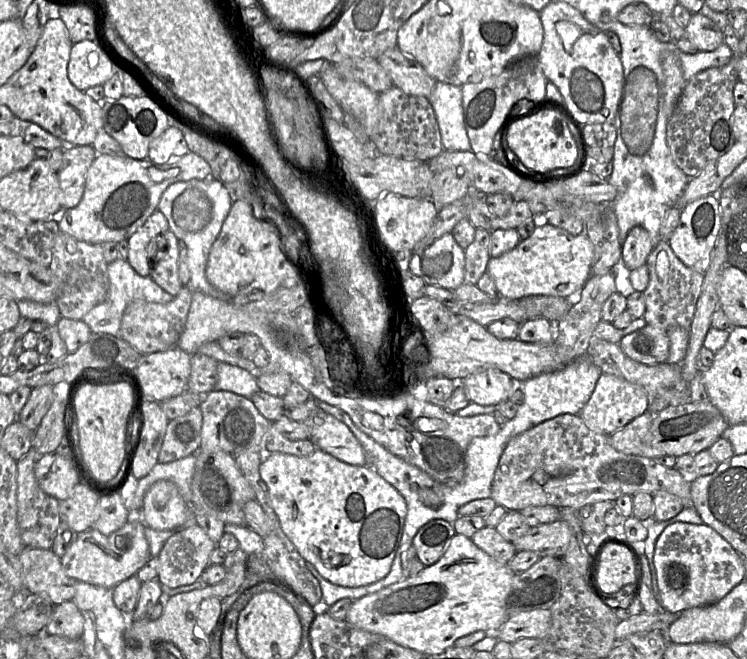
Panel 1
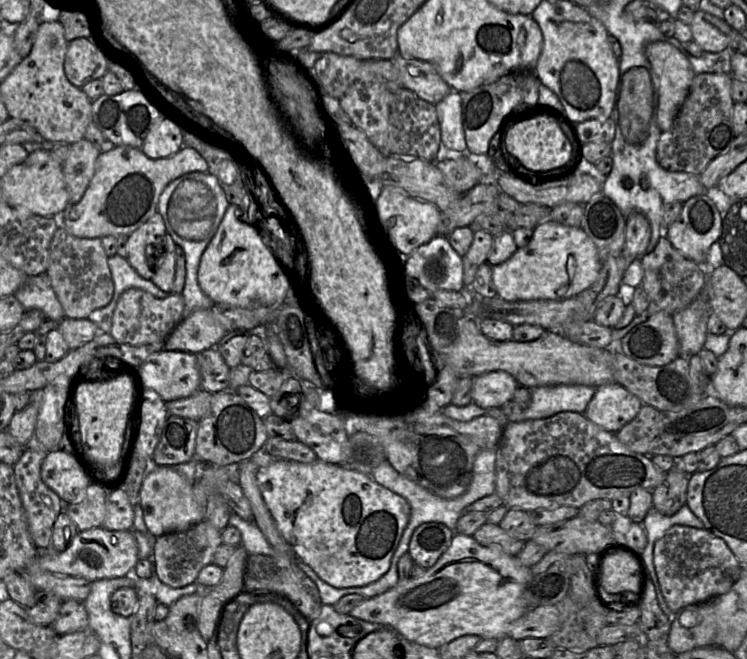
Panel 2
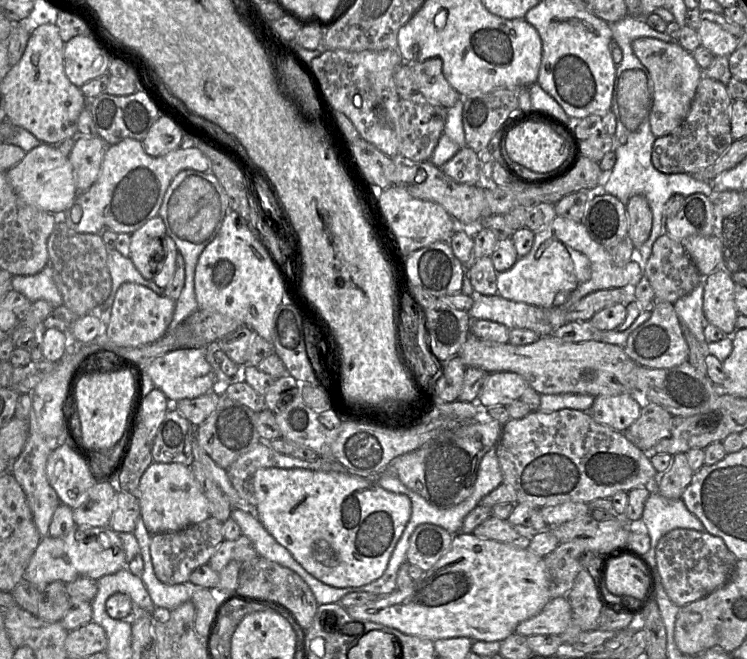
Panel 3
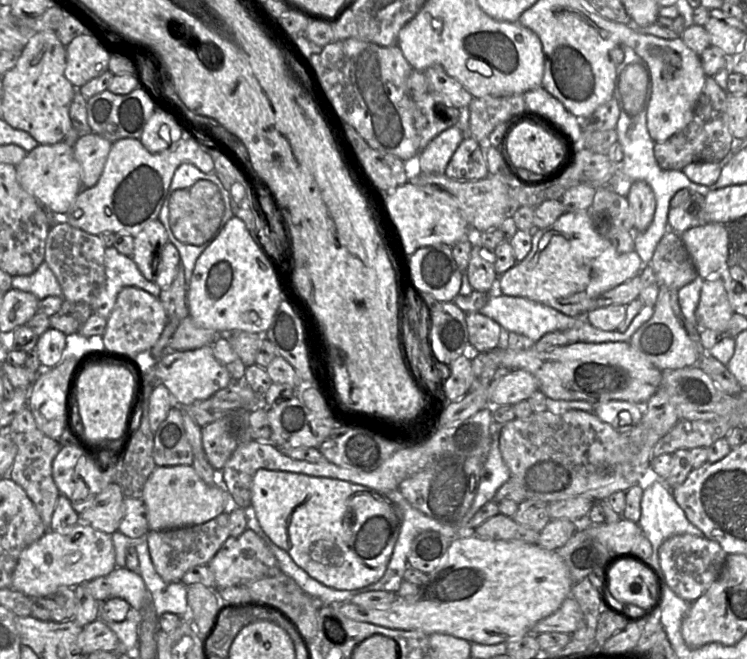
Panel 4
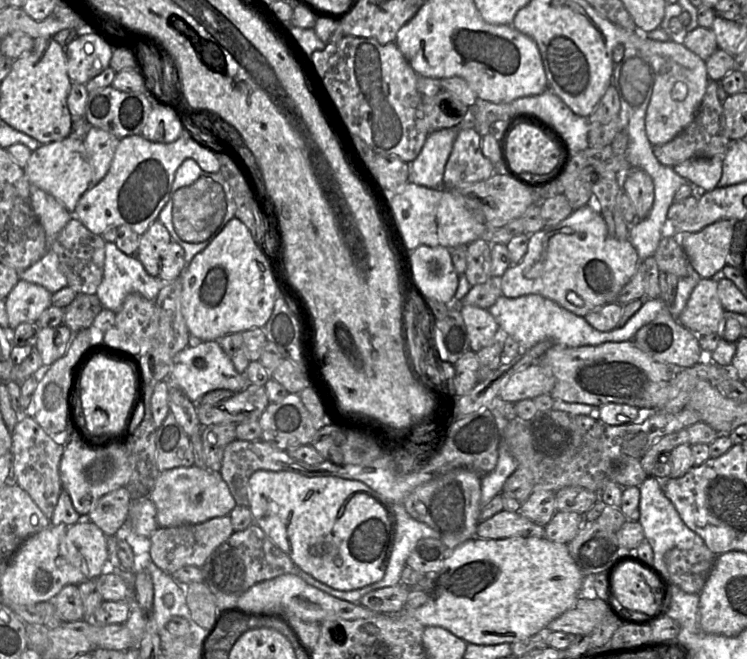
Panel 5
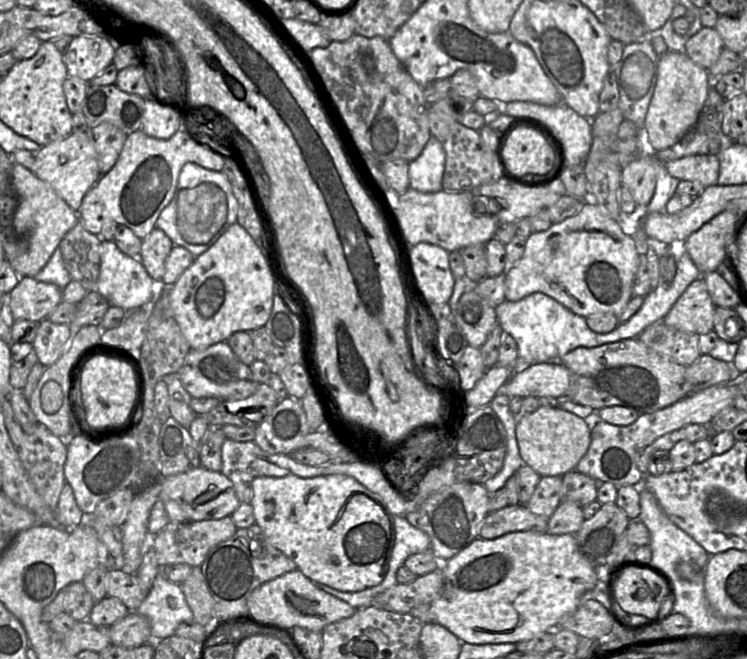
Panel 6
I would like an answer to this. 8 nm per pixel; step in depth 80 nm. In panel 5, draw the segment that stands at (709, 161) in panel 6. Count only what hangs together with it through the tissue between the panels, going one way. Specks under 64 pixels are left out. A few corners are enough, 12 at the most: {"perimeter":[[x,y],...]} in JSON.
{"perimeter":[[722,157],[690,159],[673,169],[697,192],[718,187]]}

